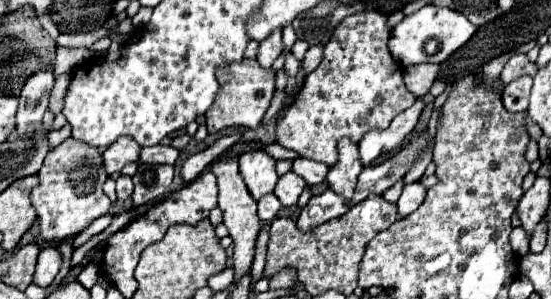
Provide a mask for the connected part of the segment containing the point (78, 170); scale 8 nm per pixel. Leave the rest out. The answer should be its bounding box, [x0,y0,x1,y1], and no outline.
[32,136,110,244]

